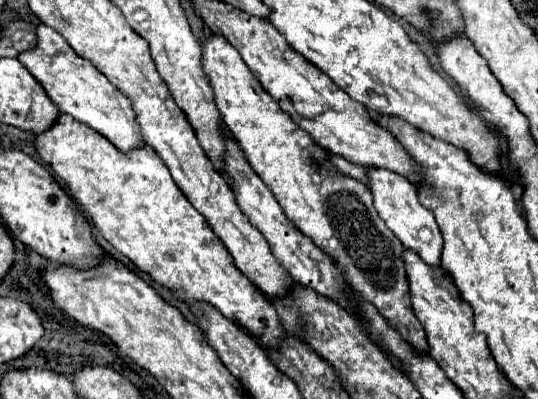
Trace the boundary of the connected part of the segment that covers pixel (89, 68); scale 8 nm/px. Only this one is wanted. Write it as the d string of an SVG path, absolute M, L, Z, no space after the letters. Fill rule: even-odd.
M39 23L37 45L29 51L19 53L17 59L41 83L41 87L61 113L69 113L77 121L97 129L113 145L117 145L119 151L129 151L143 143L143 135L135 123L131 101L123 97L101 71L97 71L89 61L81 59L55 29Z

